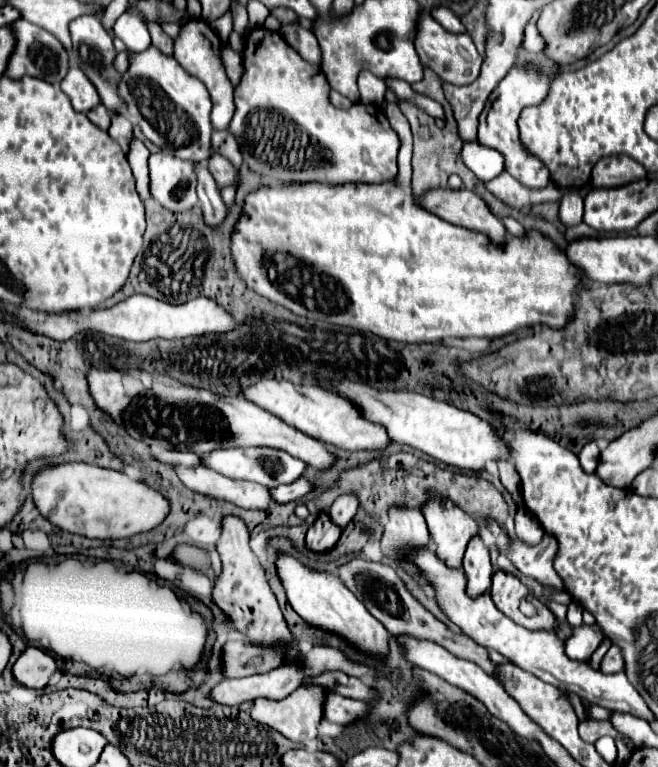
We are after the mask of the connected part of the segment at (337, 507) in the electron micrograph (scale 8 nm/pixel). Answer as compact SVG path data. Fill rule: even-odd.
M342 495L334 501L334 505L328 511L328 517L332 519L332 523L336 523L338 527L346 527L352 517L358 511L358 499L354 495Z

